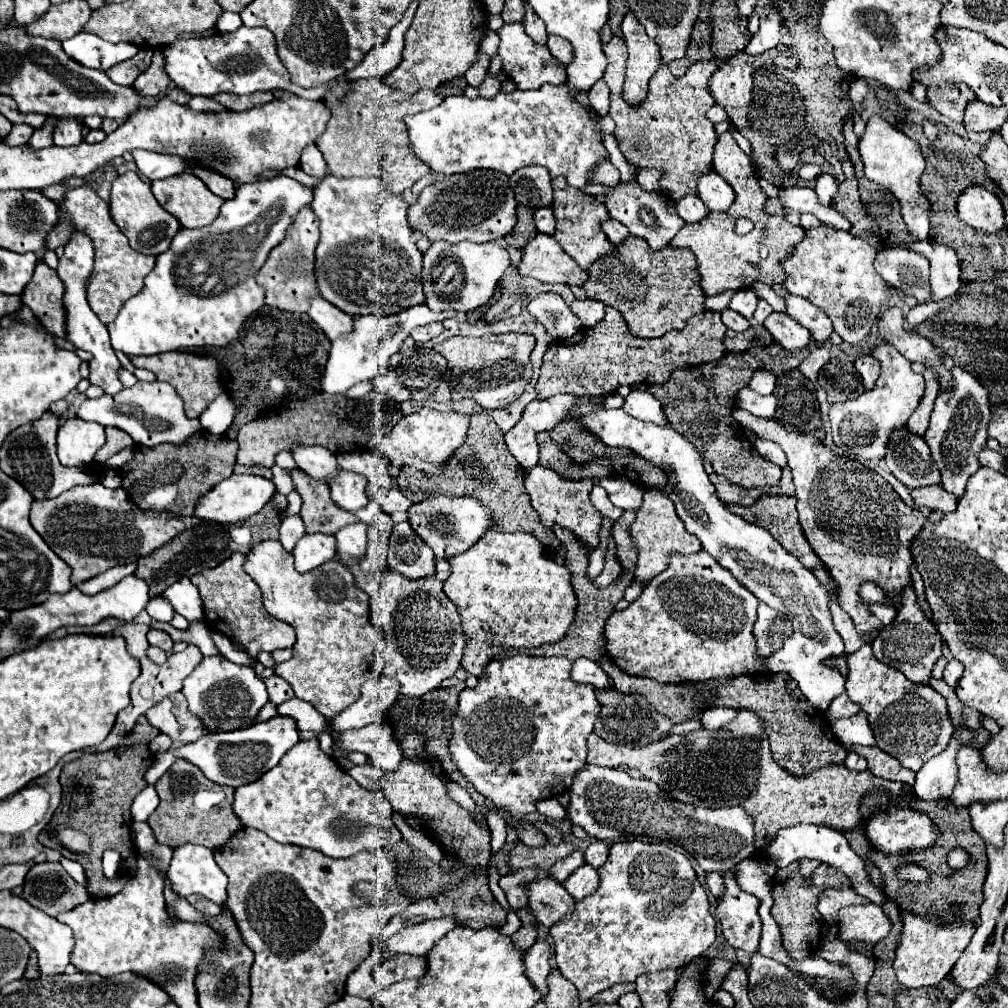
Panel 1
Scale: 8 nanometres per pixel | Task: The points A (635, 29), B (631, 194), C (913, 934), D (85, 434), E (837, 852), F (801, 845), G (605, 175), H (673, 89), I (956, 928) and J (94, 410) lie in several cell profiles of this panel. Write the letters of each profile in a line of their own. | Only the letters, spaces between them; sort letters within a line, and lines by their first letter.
A
B
C I
D
E F
G
H
J

